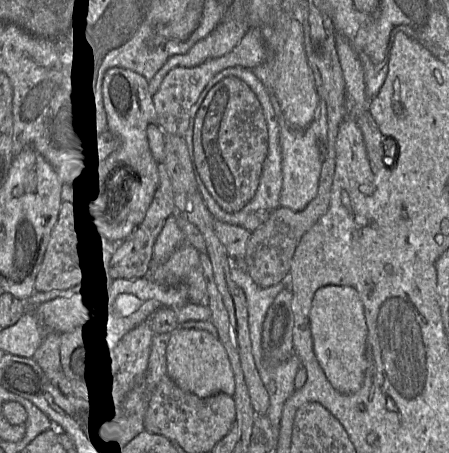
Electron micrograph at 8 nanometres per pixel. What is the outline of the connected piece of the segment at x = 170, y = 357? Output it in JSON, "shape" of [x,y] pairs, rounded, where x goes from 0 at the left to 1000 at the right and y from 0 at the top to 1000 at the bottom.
{"shape":[[[394,722],[376,735],[370,766],[372,828],[408,861],[457,879],[483,868],[519,874],[523,832],[499,764],[457,728]]]}

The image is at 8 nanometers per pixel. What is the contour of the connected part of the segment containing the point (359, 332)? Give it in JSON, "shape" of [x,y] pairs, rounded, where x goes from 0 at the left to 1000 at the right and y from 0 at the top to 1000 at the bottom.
{"shape":[[[726,629],[697,656],[688,691],[699,779],[746,861],[780,872],[800,863],[815,821],[817,715],[797,645],[773,629]]]}

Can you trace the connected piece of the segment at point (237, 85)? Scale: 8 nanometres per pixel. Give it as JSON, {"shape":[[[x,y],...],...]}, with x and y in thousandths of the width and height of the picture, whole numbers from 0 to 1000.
{"shape":[[[528,170],[481,183],[448,227],[430,269],[425,353],[439,397],[448,397],[483,450],[506,468],[539,461],[566,433],[597,338],[597,285],[584,234],[559,194]]]}

